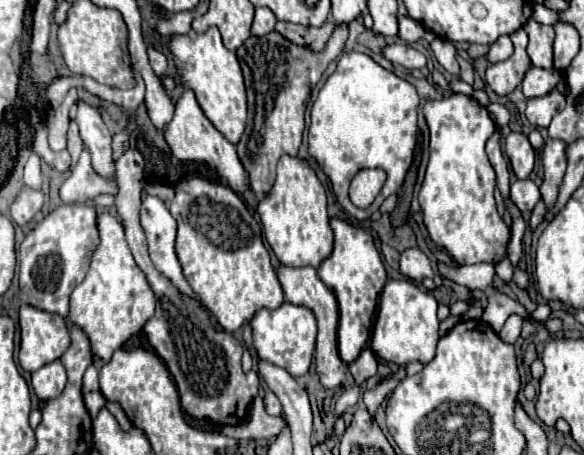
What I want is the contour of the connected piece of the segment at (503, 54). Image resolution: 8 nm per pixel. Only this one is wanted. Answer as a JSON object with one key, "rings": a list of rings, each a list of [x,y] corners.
{"rings":[[[503,35],[491,45],[487,57],[491,63],[497,63],[497,61],[505,61],[511,55],[511,51],[513,51],[513,43],[511,43],[509,35]]]}

